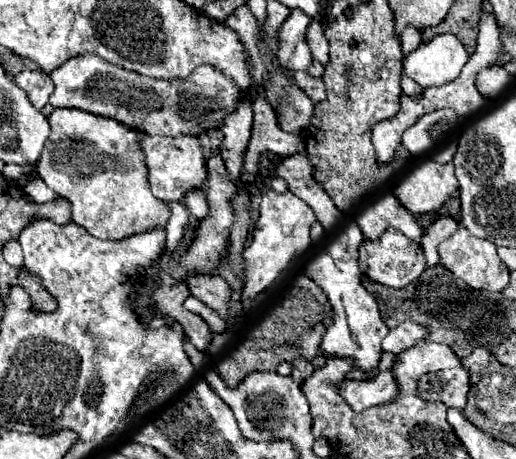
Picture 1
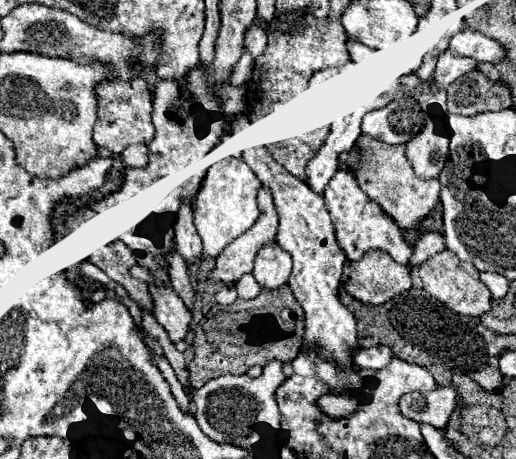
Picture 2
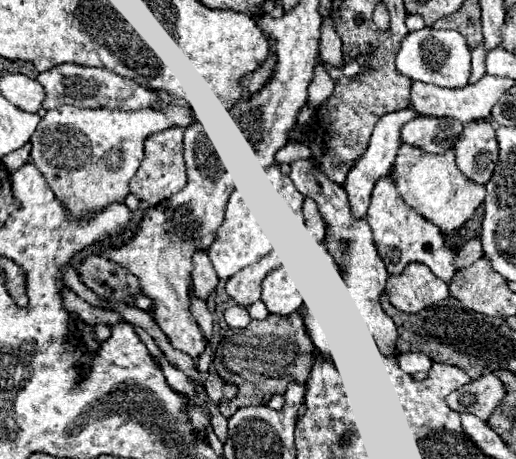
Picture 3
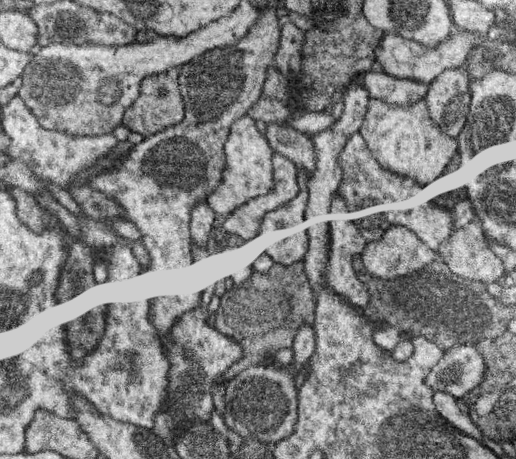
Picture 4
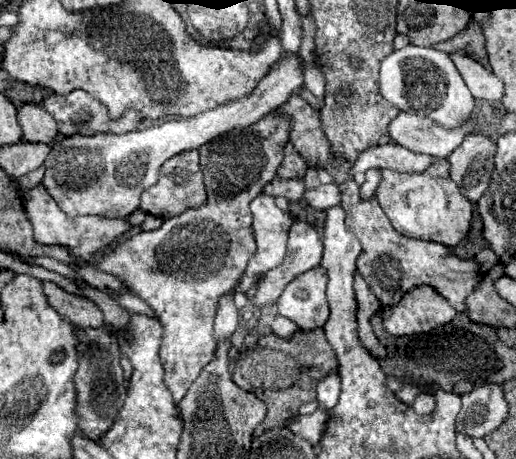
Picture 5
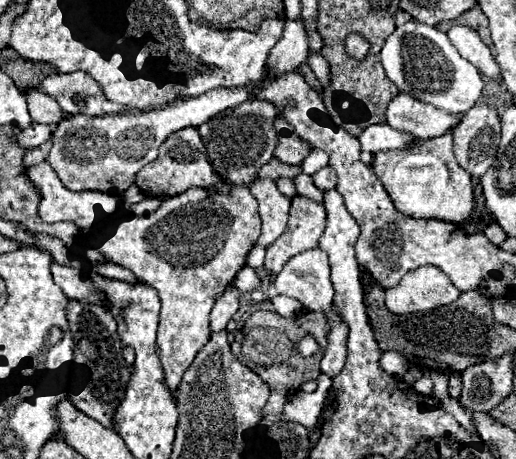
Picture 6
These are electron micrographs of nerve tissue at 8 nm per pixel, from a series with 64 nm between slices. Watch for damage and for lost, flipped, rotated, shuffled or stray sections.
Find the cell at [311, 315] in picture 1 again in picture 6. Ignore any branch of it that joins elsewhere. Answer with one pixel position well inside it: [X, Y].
[268, 344]

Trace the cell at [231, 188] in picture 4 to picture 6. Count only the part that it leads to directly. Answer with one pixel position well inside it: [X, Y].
[274, 208]

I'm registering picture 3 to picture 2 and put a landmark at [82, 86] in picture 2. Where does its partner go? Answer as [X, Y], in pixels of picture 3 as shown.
[123, 139]

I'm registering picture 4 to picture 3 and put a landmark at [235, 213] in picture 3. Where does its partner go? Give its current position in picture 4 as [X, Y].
[234, 152]

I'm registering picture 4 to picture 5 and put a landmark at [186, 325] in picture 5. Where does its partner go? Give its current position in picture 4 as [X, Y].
[161, 240]

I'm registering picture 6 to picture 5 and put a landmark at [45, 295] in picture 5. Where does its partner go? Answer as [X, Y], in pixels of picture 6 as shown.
[46, 274]

